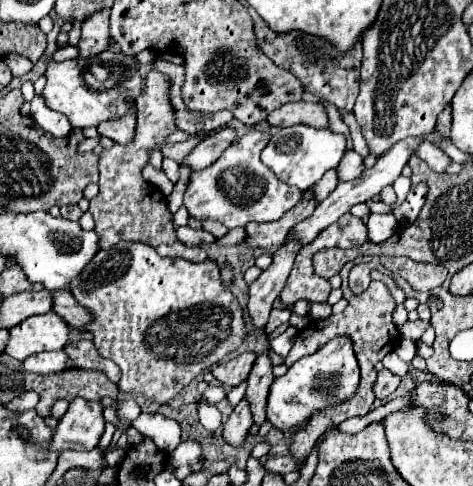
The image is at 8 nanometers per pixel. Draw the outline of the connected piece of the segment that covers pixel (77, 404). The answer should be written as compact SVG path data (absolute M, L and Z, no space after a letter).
M76 398L70 402L68 412L54 430L52 450L94 450L104 432L104 416L100 402Z

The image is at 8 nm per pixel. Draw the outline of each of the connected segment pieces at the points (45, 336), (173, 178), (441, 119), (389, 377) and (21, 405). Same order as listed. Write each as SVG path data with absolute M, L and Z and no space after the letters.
M40 314L26 318L24 322L10 328L10 340L6 354L24 362L32 354L46 350L62 350L68 342L68 326L56 314Z
M164 158L164 162L162 162L162 172L170 178L170 182L178 182L178 178L180 178L180 172L178 172L178 168L180 168L180 164L178 162L174 162L174 160L168 160L168 158Z
M449 104L438 116L435 130L442 132L446 138L450 137L452 123L452 106Z
M384 368L384 370L378 372L378 378L374 382L374 396L376 398L386 398L386 396L390 396L398 388L398 384L400 384L400 378L394 376L394 374L390 374Z
M29 390L28 392L22 392L18 398L15 398L6 407L14 412L23 412L29 409L34 409L39 401L39 396L36 392Z

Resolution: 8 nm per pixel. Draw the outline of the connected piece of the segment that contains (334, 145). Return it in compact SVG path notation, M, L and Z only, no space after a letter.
M290 126L280 128L272 134L268 146L262 152L262 162L276 172L276 176L300 188L302 192L308 190L314 182L318 182L324 172L336 168L346 152L346 138L342 134L332 132L330 128L312 128L312 126Z

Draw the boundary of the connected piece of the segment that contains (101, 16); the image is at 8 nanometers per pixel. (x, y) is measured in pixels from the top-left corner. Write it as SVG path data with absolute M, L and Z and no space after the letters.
M102 8L90 14L82 22L82 34L78 42L78 58L90 58L104 52L110 46L110 32L108 32L110 8Z

